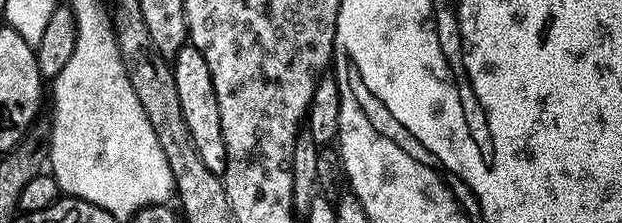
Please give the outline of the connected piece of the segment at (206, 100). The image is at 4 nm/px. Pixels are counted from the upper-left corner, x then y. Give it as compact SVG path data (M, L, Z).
M189 45L183 47L183 51L172 59L176 93L180 97L180 109L184 113L188 133L192 133L192 141L196 145L196 153L200 157L200 161L204 161L204 165L212 174L221 177L226 171L226 146L220 125L220 109L212 85L212 73L208 69L204 57L196 48Z

